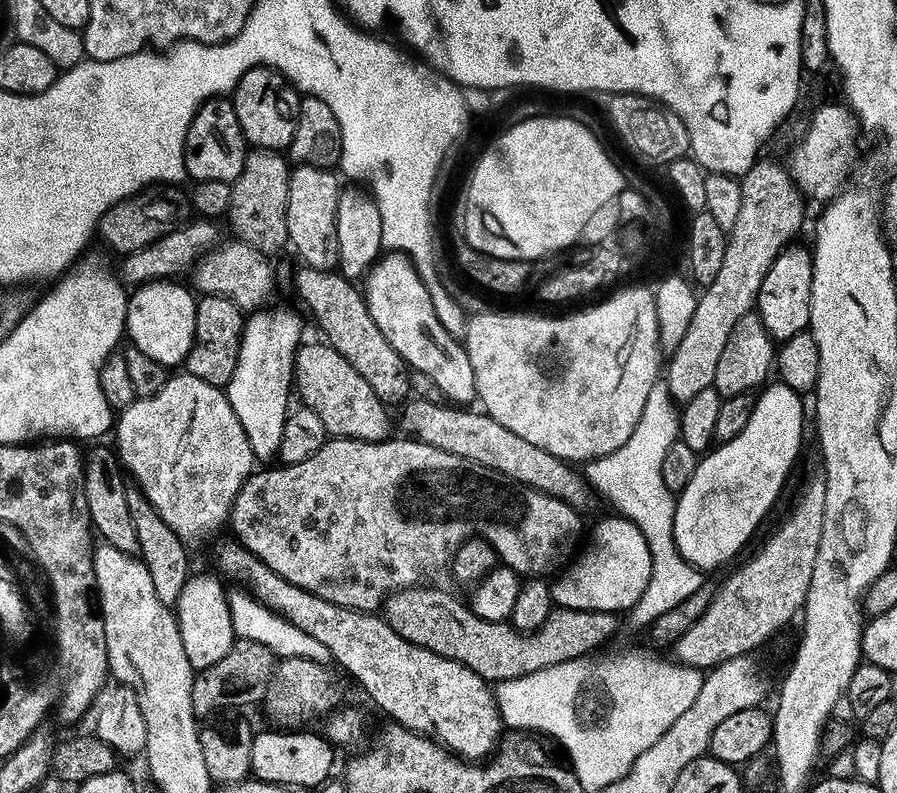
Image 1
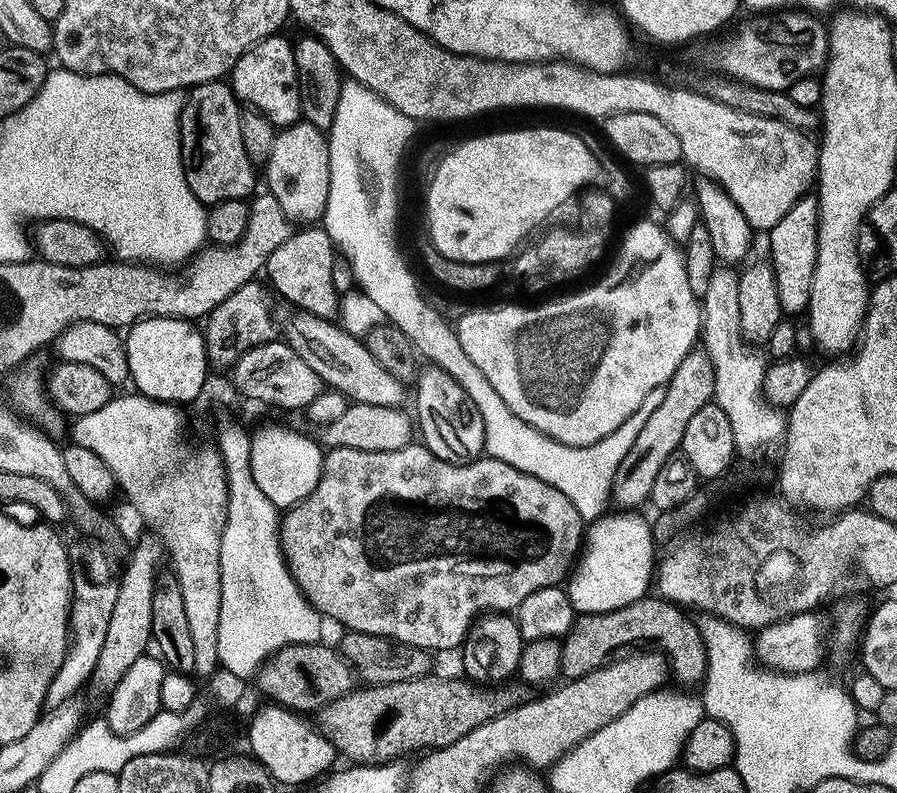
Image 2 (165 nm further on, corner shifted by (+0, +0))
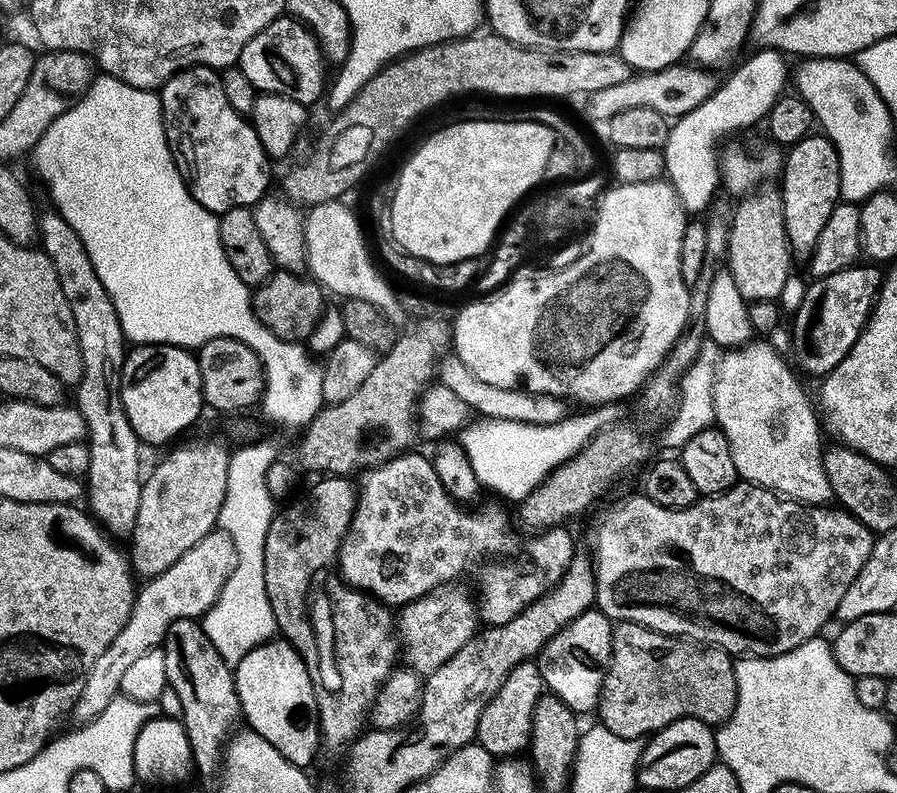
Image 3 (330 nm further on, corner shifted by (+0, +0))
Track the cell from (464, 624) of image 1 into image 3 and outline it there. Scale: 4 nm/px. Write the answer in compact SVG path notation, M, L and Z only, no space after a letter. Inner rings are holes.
M619 622L612 629L612 660L604 673L604 685L600 691L599 723L610 734L618 734L623 740L640 740L664 728L670 722L689 716L702 722L719 726L732 717L738 698L736 666L733 657L721 648L711 646L684 646L672 648L673 637L638 626L634 622Z

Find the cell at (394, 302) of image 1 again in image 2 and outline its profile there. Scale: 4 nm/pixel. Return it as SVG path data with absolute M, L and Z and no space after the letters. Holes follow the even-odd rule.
M435 366L424 367L419 369L414 380L414 387L416 386L416 412L414 411L414 416L418 421L419 435L420 432L424 435L422 437L424 447L432 451L438 458L451 464L466 464L469 460L481 459L484 452L484 423L478 406L474 406L470 394L466 394L466 390L462 390L460 383L450 374L446 374L446 370Z

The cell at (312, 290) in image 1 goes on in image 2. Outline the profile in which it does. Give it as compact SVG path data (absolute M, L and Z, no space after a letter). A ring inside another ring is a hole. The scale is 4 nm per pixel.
M324 227L301 228L304 229L301 232L300 229L293 231L292 236L286 238L286 242L282 242L282 246L274 250L274 254L270 254L266 265L266 277L269 280L267 283L277 297L280 295L282 299L289 300L293 309L320 316L323 320L332 320L339 313L342 299L341 293L335 290L331 273L337 263L337 253Z

